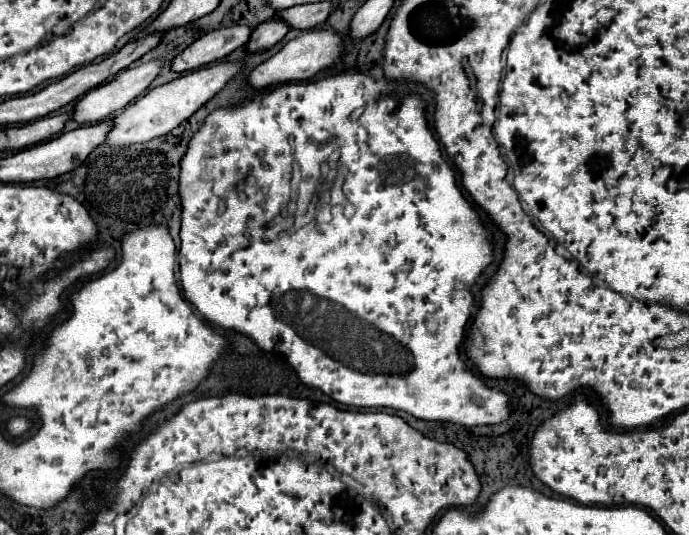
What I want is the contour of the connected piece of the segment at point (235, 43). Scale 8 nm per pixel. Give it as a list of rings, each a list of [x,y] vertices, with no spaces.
[[[248,25],[220,27],[216,31],[204,33],[172,61],[172,69],[178,73],[186,73],[204,67],[208,63],[216,63],[226,55],[230,55],[234,49],[246,45],[250,35],[252,29]]]

